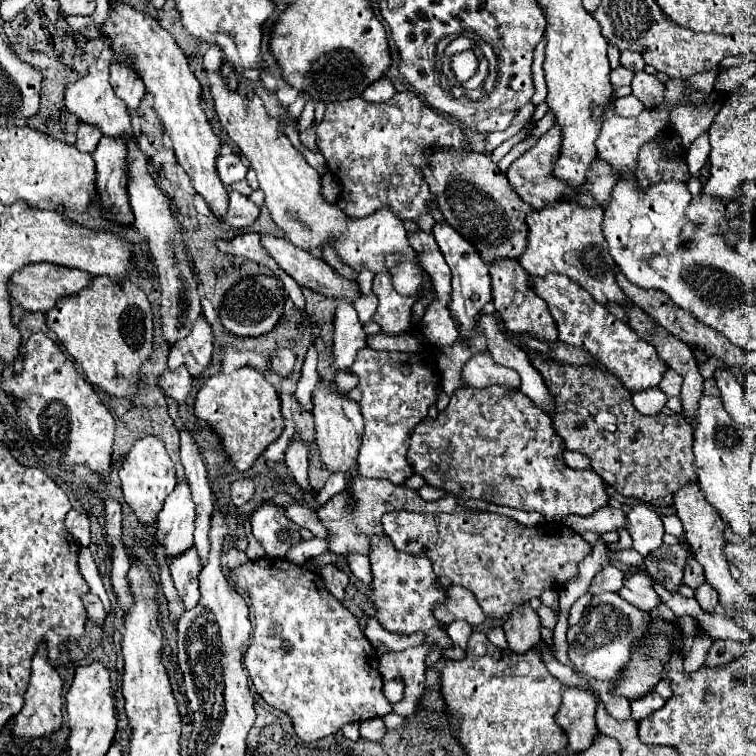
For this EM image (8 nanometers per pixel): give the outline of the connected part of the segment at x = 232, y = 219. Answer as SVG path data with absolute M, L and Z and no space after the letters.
M229 192L229 210L225 216L225 224L233 228L249 228L259 218L259 206L255 206L247 196L239 192Z

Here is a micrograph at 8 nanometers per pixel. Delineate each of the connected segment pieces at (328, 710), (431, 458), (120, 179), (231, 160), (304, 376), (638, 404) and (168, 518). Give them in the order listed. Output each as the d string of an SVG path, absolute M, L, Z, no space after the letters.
M259 558L247 562L231 572L233 584L247 594L255 638L245 652L245 668L255 690L263 700L291 716L293 728L303 742L315 742L329 734L337 734L341 726L351 722L363 722L371 718L383 718L393 714L393 706L383 696L383 678L379 674L379 658L371 642L365 638L359 620L345 608L323 584L321 576L295 566L289 560Z
M461 386L457 388L457 392L453 392L447 408L443 412L437 414L437 418L425 418L421 420L409 440L407 440L407 460L411 462L413 474L423 476L425 484L431 488L439 488L445 490L447 494L461 498L461 500L483 500L483 502L491 502L491 504L499 504L499 506L511 506L517 510L533 510L543 514L547 520L561 520L567 514L579 514L579 516L589 516L595 510L607 506L607 492L605 492L605 484L601 480L599 474L595 474L593 470L573 470L565 464L563 460L563 452L565 448L561 448L561 440L557 440L557 432L553 432L553 420L549 418L549 414L545 414L541 408L537 408L523 392L519 390L511 390L505 386L487 386L487 388L473 388L473 386Z
M103 136L93 152L93 160L97 164L97 192L103 200L103 206L107 206L113 212L113 218L129 224L133 222L133 214L127 200L127 180L125 176L125 144L121 140L109 140L109 136Z
M223 154L217 158L217 174L225 186L231 186L233 182L239 182L245 178L247 166L241 162L237 154Z
M311 346L309 352L307 352L307 358L305 358L305 364L303 364L301 378L297 382L297 392L295 392L297 400L301 402L301 406L310 412L313 410L311 390L317 384L317 380L319 380L319 374L317 374L317 350Z
M647 388L645 392L633 394L633 406L641 414L657 414L665 404L667 404L667 398L665 398L665 392L661 392L661 388Z
M181 480L165 498L157 520L157 540L165 546L169 560L193 546L193 524L195 504L189 492L189 484Z

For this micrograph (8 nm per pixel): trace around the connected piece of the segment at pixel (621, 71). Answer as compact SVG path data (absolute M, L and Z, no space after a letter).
M619 66L617 70L611 70L611 84L613 84L613 88L619 88L619 86L627 86L627 84L631 84L631 78L633 78L633 72L631 70L627 70L627 68L623 68L623 66Z

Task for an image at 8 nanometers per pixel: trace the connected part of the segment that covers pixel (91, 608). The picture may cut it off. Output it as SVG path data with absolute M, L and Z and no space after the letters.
M89 592L89 594L83 598L83 604L85 604L85 610L87 610L89 620L101 626L101 624L105 622L105 610L103 610L103 606L101 606L101 600L99 600L95 594Z

